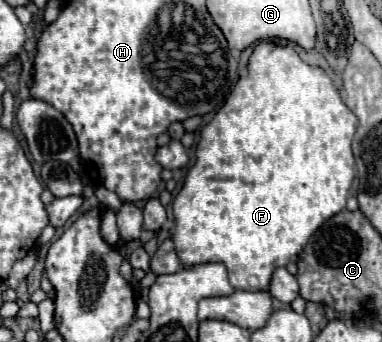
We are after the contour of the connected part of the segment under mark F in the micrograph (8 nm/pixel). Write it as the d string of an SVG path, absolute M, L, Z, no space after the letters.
M262 41L256 43L250 61L248 61L248 75L240 77L238 83L234 85L232 93L228 95L226 103L222 109L214 115L214 119L202 129L200 133L200 143L196 147L196 161L188 170L188 175L184 179L182 189L174 197L172 211L176 217L176 233L172 235L176 253L184 265L198 265L198 263L208 263L208 261L220 261L226 265L230 283L234 289L244 289L244 291L260 291L268 289L272 271L276 267L286 265L288 261L296 261L298 253L310 239L310 235L332 215L340 213L346 207L348 199L348 189L350 189L354 179L354 155L352 155L352 137L356 133L356 115L346 107L342 101L334 81L328 77L328 73L320 67L308 65L300 59L296 49L292 45L278 45L272 41Z

